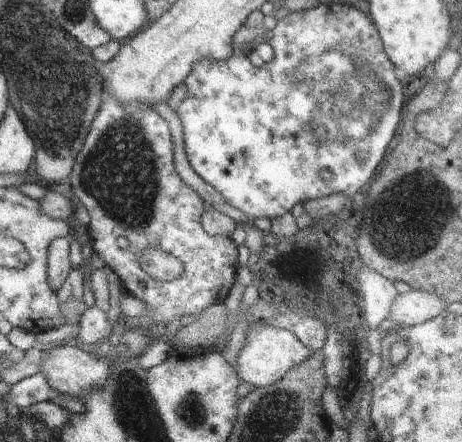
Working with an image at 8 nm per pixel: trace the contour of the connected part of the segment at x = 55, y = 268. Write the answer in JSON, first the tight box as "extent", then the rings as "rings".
{"extent":[47,236,75,290],"rings":[[[72,236],[58,237],[51,241],[47,252],[48,281],[58,290],[75,267],[70,261],[69,240]]]}

